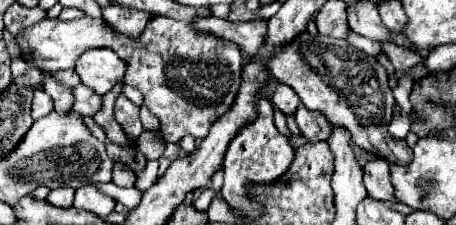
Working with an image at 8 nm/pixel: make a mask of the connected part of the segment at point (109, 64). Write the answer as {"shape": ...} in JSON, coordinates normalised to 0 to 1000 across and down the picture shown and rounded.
{"shape":[[[219,209],[184,227],[162,307],[189,387],[228,422],[250,387],[254,360],[268,360],[276,280],[246,218]]]}

